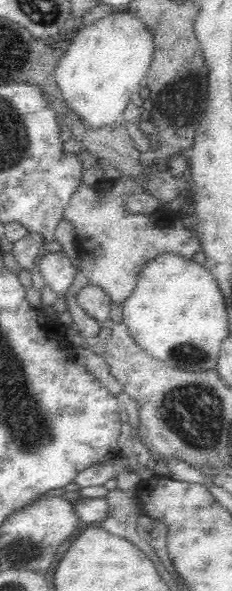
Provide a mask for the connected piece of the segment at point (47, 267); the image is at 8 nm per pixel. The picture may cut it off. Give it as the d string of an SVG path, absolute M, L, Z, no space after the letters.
M62 250L45 252L37 263L45 284L59 296L53 305L53 310L59 316L68 311L67 290L75 278L75 274L79 272L79 267L75 267L75 262L69 260L69 256Z

